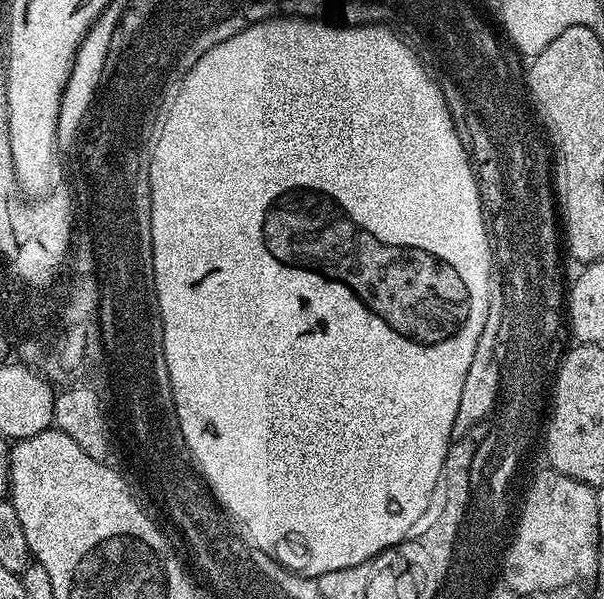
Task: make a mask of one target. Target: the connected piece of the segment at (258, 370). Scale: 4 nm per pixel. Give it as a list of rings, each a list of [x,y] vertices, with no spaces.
[[[274,16],[274,17],[269,17],[269,18],[268,18],[268,19],[266,19],[266,20],[265,20],[265,22],[264,22],[264,24],[262,24],[262,26],[257,26],[257,30],[249,30],[249,34],[241,34],[241,38],[233,38],[233,42],[225,42],[225,46],[217,46],[217,50],[209,50],[209,53],[210,53],[210,54],[211,54],[211,56],[207,56],[207,59],[206,59],[206,60],[205,60],[205,61],[204,61],[204,62],[202,62],[202,63],[201,63],[201,65],[199,65],[199,67],[198,67],[198,68],[197,68],[197,70],[196,70],[196,71],[195,71],[195,76],[190,76],[190,77],[189,77],[189,79],[187,79],[187,89],[186,89],[186,90],[181,90],[181,98],[177,98],[177,106],[173,106],[173,118],[169,118],[169,126],[165,126],[165,134],[161,134],[161,146],[157,146],[157,159],[156,159],[156,163],[155,163],[155,204],[154,204],[154,205],[153,205],[153,236],[152,236],[152,238],[151,238],[151,240],[155,240],[155,241],[156,241],[156,242],[157,242],[157,298],[158,298],[158,310],[159,310],[159,312],[160,312],[160,313],[161,313],[161,320],[162,320],[162,324],[163,324],[163,348],[164,348],[164,349],[165,349],[165,359],[166,359],[166,360],[167,360],[167,372],[168,372],[168,373],[169,373],[169,375],[170,375],[170,376],[171,376],[171,388],[172,388],[172,389],[173,389],[173,395],[174,395],[174,396],[175,396],[175,412],[176,412],[176,413],[177,413],[177,415],[178,415],[178,416],[179,416],[179,428],[180,428],[180,429],[181,429],[181,431],[182,431],[182,432],[183,432],[183,440],[184,440],[184,441],[185,441],[185,443],[186,443],[186,444],[187,444],[187,448],[188,448],[188,449],[189,449],[189,453],[190,453],[190,455],[191,455],[191,458],[192,458],[192,461],[193,461],[193,462],[194,462],[194,463],[195,463],[195,466],[196,466],[196,469],[197,469],[197,470],[198,470],[198,471],[199,471],[199,474],[200,474],[200,476],[201,476],[201,478],[202,478],[202,479],[204,479],[204,481],[205,481],[205,482],[206,482],[206,483],[207,483],[207,486],[208,486],[208,488],[209,488],[209,490],[210,490],[210,491],[211,491],[211,493],[212,493],[212,495],[213,495],[213,497],[214,497],[214,498],[215,498],[215,499],[221,499],[221,500],[224,500],[224,501],[225,501],[225,502],[229,502],[229,506],[230,506],[230,508],[231,508],[231,510],[237,510],[237,514],[238,514],[238,516],[239,516],[239,518],[245,518],[245,523],[246,523],[246,524],[247,524],[247,526],[253,526],[253,535],[254,535],[254,536],[256,536],[256,538],[255,538],[255,541],[257,541],[257,542],[261,542],[261,543],[262,543],[262,544],[267,544],[267,547],[266,547],[266,551],[267,551],[267,552],[269,552],[269,553],[270,553],[270,554],[271,554],[271,556],[272,556],[272,557],[273,557],[273,559],[275,559],[275,561],[276,561],[276,562],[277,562],[277,563],[278,563],[278,564],[280,564],[280,565],[281,565],[281,566],[286,566],[286,568],[287,568],[287,569],[288,569],[288,570],[289,570],[289,571],[290,571],[290,572],[292,572],[292,573],[293,573],[293,574],[294,574],[294,575],[296,575],[296,573],[297,573],[297,574],[306,574],[306,575],[305,575],[305,576],[304,576],[304,577],[305,577],[305,578],[306,578],[306,579],[309,579],[309,580],[316,580],[316,579],[318,579],[318,578],[320,578],[320,577],[321,577],[321,575],[323,575],[323,574],[326,574],[326,573],[327,573],[327,572],[339,572],[339,568],[351,568],[351,567],[352,567],[352,566],[354,566],[354,565],[355,565],[355,564],[363,564],[363,563],[364,563],[364,562],[369,562],[369,561],[370,561],[370,560],[373,560],[373,557],[375,557],[375,556],[376,556],[376,554],[381,554],[381,553],[383,553],[383,552],[384,552],[384,550],[389,550],[389,549],[391,549],[391,548],[392,548],[392,546],[397,546],[397,545],[399,545],[399,544],[400,544],[400,542],[401,542],[401,541],[403,541],[403,540],[404,540],[404,538],[405,538],[405,537],[407,537],[407,536],[408,536],[408,534],[409,534],[409,533],[411,533],[411,532],[412,532],[412,530],[413,530],[413,525],[415,525],[415,524],[417,524],[417,525],[418,525],[418,523],[420,523],[420,522],[421,522],[421,521],[422,521],[422,519],[421,519],[421,517],[420,517],[420,516],[419,516],[419,512],[418,512],[418,511],[419,511],[419,510],[420,510],[420,508],[423,508],[423,503],[424,503],[424,501],[425,501],[425,500],[426,500],[426,498],[427,498],[427,493],[429,493],[429,490],[430,490],[430,488],[431,488],[431,486],[432,486],[432,485],[433,485],[433,484],[434,484],[434,483],[440,483],[440,482],[441,482],[441,481],[442,481],[442,467],[441,467],[441,466],[440,466],[440,465],[439,465],[439,463],[440,463],[440,460],[441,460],[441,459],[442,459],[442,456],[443,456],[443,452],[445,452],[445,451],[447,451],[447,450],[448,450],[448,448],[449,448],[449,447],[450,447],[450,443],[451,443],[451,436],[449,436],[449,426],[453,426],[453,425],[455,425],[455,424],[456,424],[456,422],[457,422],[457,413],[459,413],[459,412],[460,412],[460,410],[463,410],[463,399],[464,399],[464,398],[465,398],[465,397],[466,397],[466,394],[467,394],[467,374],[468,374],[468,369],[469,369],[469,367],[470,367],[470,366],[471,366],[471,360],[472,360],[472,357],[473,357],[473,356],[474,356],[474,355],[475,355],[475,348],[476,348],[476,345],[477,345],[477,344],[479,344],[479,338],[480,338],[480,334],[481,334],[481,333],[482,333],[482,332],[483,332],[483,330],[484,330],[484,324],[485,324],[485,321],[486,321],[486,320],[487,320],[487,316],[488,316],[488,312],[489,312],[489,307],[490,307],[490,305],[491,305],[491,298],[489,298],[489,284],[490,284],[490,283],[491,283],[491,282],[492,282],[492,280],[493,280],[493,283],[494,283],[494,280],[495,280],[495,265],[494,265],[494,250],[493,250],[493,248],[492,248],[492,247],[491,247],[491,235],[490,235],[490,231],[489,231],[489,230],[487,230],[487,229],[485,229],[485,228],[482,228],[482,227],[480,227],[480,225],[479,225],[479,222],[478,222],[478,221],[477,221],[477,219],[476,219],[476,218],[474,218],[474,217],[473,217],[473,211],[474,211],[474,210],[475,210],[475,191],[473,191],[473,188],[474,188],[474,187],[475,187],[475,186],[476,186],[476,185],[477,185],[477,176],[476,176],[476,173],[475,173],[475,171],[474,171],[474,169],[473,169],[473,164],[472,164],[472,161],[471,161],[471,158],[470,158],[470,155],[469,155],[469,154],[468,154],[468,153],[467,153],[467,146],[466,146],[466,143],[465,143],[465,142],[464,142],[464,141],[463,141],[463,138],[462,138],[462,135],[461,135],[461,134],[460,134],[460,133],[459,133],[459,130],[458,130],[458,127],[457,127],[457,126],[456,126],[456,125],[455,125],[455,123],[454,123],[454,122],[453,122],[453,120],[452,120],[452,116],[451,116],[451,112],[450,112],[450,111],[449,111],[449,108],[448,108],[448,105],[447,105],[447,103],[445,103],[445,98],[444,98],[444,92],[443,92],[443,91],[442,91],[442,90],[441,90],[441,88],[440,88],[440,87],[439,87],[439,85],[438,85],[438,83],[437,83],[437,82],[436,82],[436,81],[435,81],[435,78],[434,78],[434,75],[433,75],[433,74],[432,74],[432,73],[430,73],[430,71],[429,71],[429,70],[428,70],[428,69],[426,69],[426,67],[425,67],[425,66],[424,66],[424,65],[423,65],[423,62],[422,62],[422,59],[421,59],[421,58],[420,58],[420,57],[418,57],[418,55],[417,55],[417,54],[416,54],[416,53],[414,53],[414,51],[413,51],[413,50],[412,50],[412,49],[411,49],[411,46],[410,46],[410,44],[409,44],[409,42],[407,42],[407,41],[406,41],[406,39],[405,39],[405,38],[404,38],[404,37],[401,37],[401,36],[398,36],[398,35],[397,35],[397,34],[396,34],[396,33],[394,33],[394,31],[393,31],[393,30],[392,30],[392,32],[393,32],[393,34],[394,34],[394,35],[393,35],[393,34],[392,34],[392,32],[391,32],[391,31],[389,31],[389,30],[385,30],[385,29],[389,29],[389,28],[386,28],[386,27],[385,27],[385,26],[384,26],[384,25],[381,25],[381,24],[378,24],[378,25],[363,25],[363,26],[351,26],[351,25],[340,25],[340,24],[330,24],[330,23],[329,23],[329,22],[328,22],[328,21],[325,21],[325,20],[314,20],[314,19],[312,19],[312,18],[309,18],[309,17],[292,17],[292,16]]]

